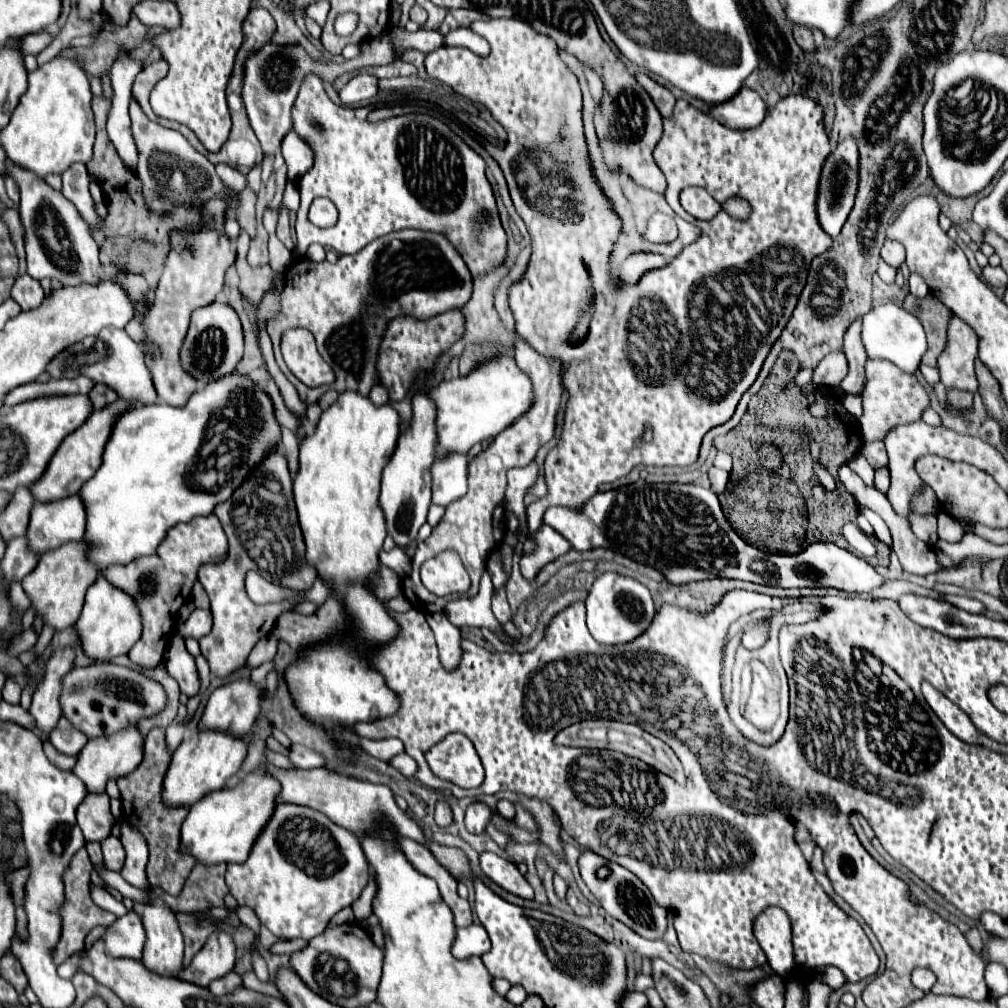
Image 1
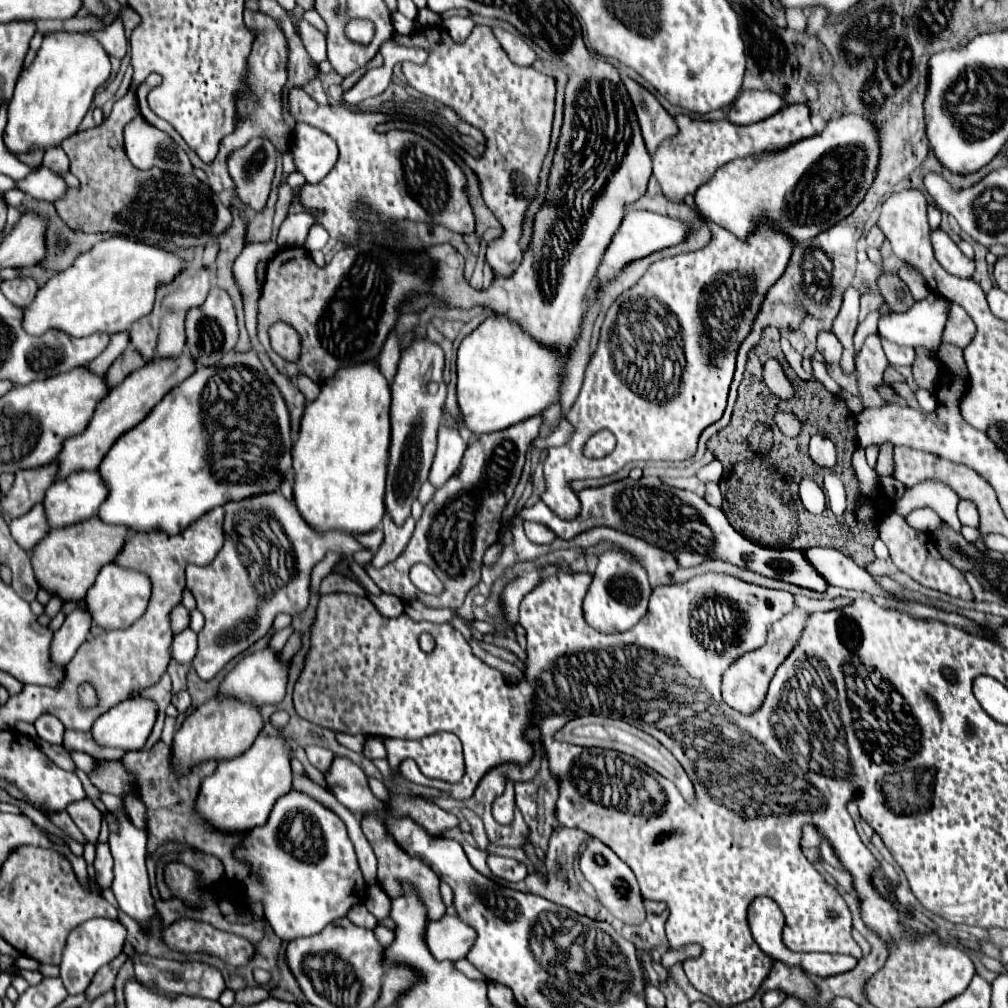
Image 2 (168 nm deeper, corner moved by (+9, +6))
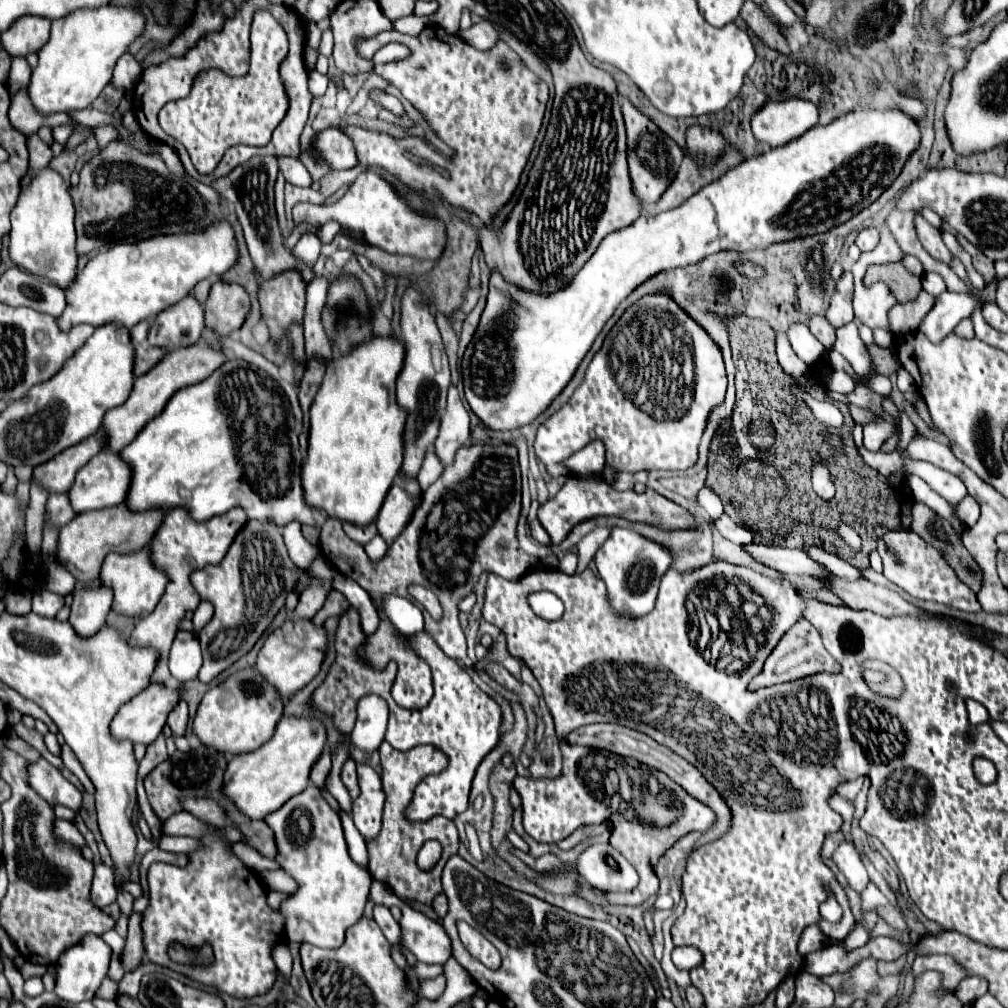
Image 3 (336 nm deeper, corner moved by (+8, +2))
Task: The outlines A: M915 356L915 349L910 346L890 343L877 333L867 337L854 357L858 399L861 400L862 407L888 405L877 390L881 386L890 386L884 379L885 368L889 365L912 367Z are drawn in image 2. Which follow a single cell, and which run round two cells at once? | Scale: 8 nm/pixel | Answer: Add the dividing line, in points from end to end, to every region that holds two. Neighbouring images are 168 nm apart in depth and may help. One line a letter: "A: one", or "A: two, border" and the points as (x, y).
A: two, border (878, 336), (884, 356), (890, 364)

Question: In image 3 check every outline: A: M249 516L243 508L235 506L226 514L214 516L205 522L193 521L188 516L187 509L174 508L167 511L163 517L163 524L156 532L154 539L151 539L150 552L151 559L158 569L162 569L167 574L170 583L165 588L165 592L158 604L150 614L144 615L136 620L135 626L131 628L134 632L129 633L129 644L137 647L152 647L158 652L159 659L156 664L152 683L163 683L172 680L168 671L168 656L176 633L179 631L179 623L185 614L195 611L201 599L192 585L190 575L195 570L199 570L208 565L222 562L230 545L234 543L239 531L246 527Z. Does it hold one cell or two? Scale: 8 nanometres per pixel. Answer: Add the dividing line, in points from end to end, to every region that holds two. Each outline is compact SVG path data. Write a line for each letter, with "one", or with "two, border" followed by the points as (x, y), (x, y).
A: one

